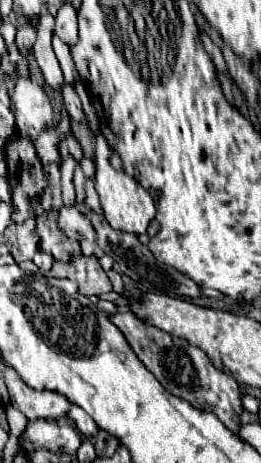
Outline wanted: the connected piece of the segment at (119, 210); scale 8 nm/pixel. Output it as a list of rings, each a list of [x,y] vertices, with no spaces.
[[[97,134],[97,142],[95,142],[95,166],[97,166],[95,190],[99,194],[103,214],[115,230],[123,230],[123,232],[129,232],[129,234],[145,234],[149,222],[155,218],[155,202],[153,202],[151,194],[145,188],[141,188],[141,184],[135,178],[131,178],[123,172],[121,158],[117,154],[113,154],[113,156],[111,154],[113,154],[113,150],[109,148],[105,136]]]

